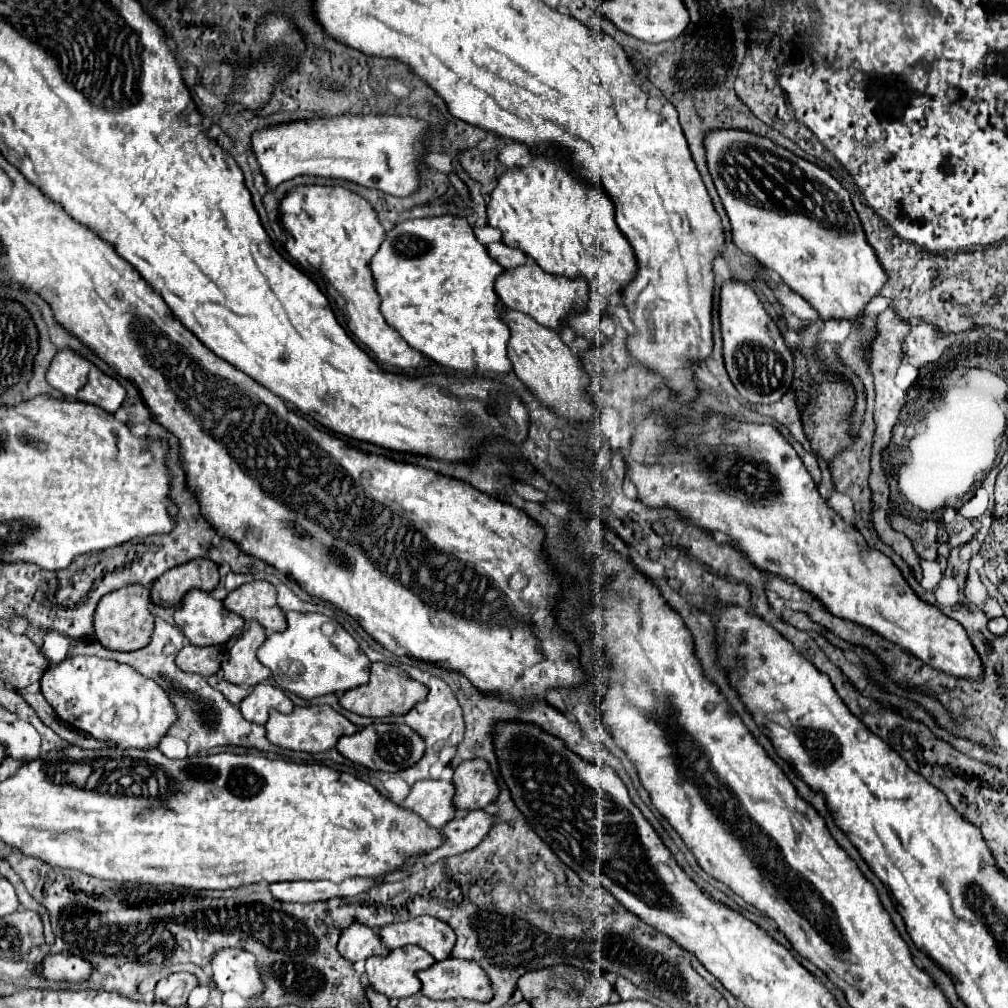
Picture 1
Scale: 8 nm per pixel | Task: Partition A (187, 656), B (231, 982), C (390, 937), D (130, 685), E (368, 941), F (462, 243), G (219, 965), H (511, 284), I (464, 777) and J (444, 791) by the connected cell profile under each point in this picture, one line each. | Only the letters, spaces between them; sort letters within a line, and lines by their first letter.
A
B G
C
D
E
F
H
I
J

